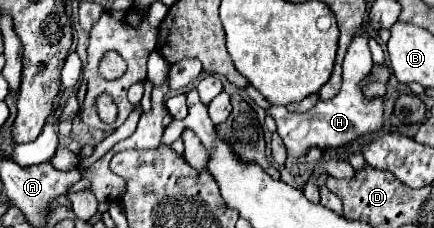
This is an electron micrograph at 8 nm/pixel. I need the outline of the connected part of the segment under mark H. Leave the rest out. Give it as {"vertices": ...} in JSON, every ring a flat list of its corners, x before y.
{"vertices":[[360,28,358,36,352,40,344,62,342,62,342,86,340,92,332,100,318,100,314,110,308,110,304,114,288,112,284,106,272,106,268,114,276,120,278,134,286,144,286,152,294,154,296,158,304,158,312,146,320,150,340,148,350,144,352,140,374,134,382,130,384,126,384,98,374,96,366,98,360,89,360,82,369,75,373,62,368,48,369,34]]}

